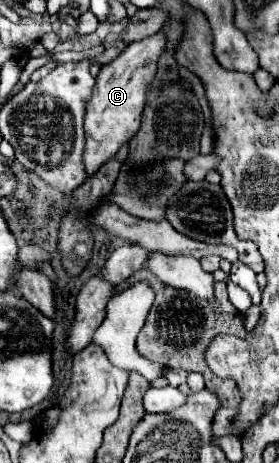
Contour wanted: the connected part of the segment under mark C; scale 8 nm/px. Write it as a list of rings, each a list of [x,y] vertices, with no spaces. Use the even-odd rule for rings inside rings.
[[[161,29],[155,35],[129,43],[115,61],[101,67],[93,97],[85,113],[87,143],[85,143],[83,159],[85,159],[87,175],[93,175],[107,159],[111,159],[119,151],[121,145],[125,145],[139,131],[149,85],[157,73],[159,57],[165,53],[165,45],[167,45],[167,31]]]

